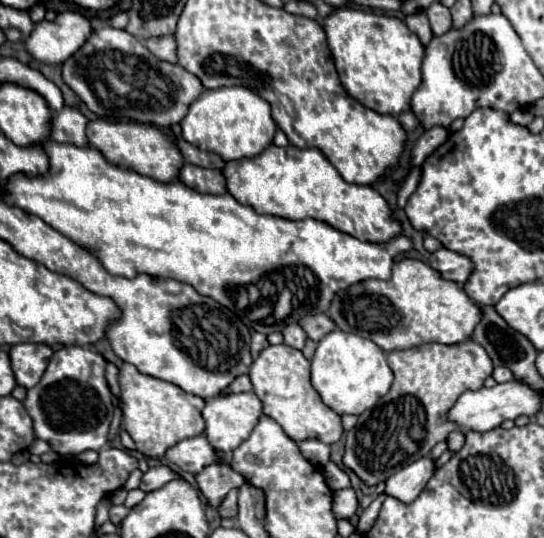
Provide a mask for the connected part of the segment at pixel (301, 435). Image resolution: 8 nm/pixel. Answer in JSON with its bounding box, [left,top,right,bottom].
[250,345,342,445]

